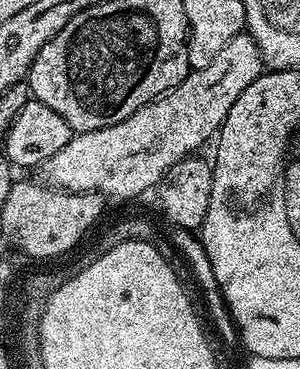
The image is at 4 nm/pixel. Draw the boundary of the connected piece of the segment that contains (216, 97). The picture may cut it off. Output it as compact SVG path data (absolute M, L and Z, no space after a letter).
M247 31L239 33L237 37L230 39L230 43L226 43L226 47L222 47L222 51L218 51L218 55L214 55L214 63L191 70L184 81L178 83L178 87L174 87L163 97L157 97L156 100L138 107L134 115L98 131L73 135L66 147L62 147L62 151L44 162L43 180L55 188L66 189L69 193L98 193L108 199L140 197L151 185L152 188L159 186L161 177L170 166L183 157L195 154L199 150L196 148L219 130L226 115L230 115L230 107L234 107L238 95L242 95L242 91L246 91L246 87L250 87L250 83L254 83L254 79L258 79L265 69L256 41Z

